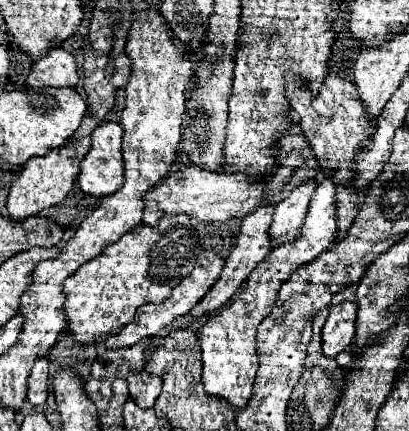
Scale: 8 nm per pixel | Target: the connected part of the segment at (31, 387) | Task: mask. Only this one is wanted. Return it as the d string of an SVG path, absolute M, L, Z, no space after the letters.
M38 358L27 380L27 400L31 404L45 404L47 394L49 394L49 362L45 358Z

